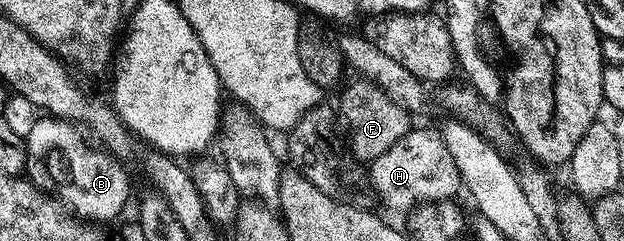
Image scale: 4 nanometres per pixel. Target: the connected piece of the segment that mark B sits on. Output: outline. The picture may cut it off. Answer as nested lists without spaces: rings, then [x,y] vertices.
[[[51,116],[40,117],[42,118],[31,126],[28,136],[26,134],[24,138],[24,172],[28,180],[43,192],[55,194],[63,205],[83,221],[99,222],[98,220],[110,220],[116,217],[123,210],[130,194],[127,167],[103,149],[95,149],[84,140],[80,141],[79,129],[73,123]]]

